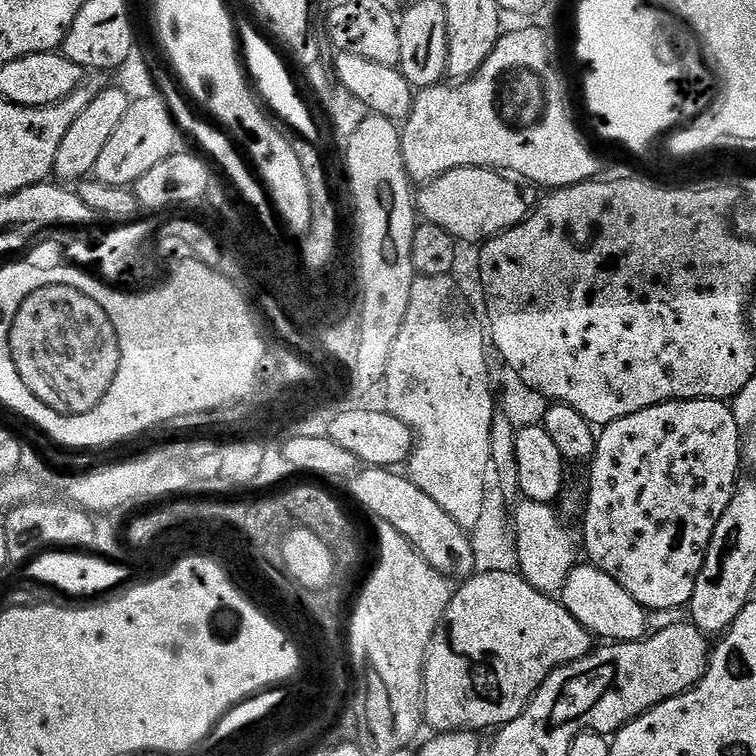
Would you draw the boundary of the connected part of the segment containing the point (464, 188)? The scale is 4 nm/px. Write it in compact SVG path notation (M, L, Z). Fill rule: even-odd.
M452 174L427 187L421 198L419 195L418 212L431 227L440 228L453 240L483 245L520 228L528 219L530 207L515 187L519 188L496 174Z

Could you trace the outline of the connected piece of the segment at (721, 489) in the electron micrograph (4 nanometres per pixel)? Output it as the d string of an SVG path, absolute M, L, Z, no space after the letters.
M681 400L671 404L659 404L653 408L642 410L638 414L630 414L626 418L622 418L613 424L603 425L602 431L599 433L598 439L596 441L596 452L591 458L590 467L587 469L587 471L589 470L588 505L586 505L584 508L584 540L582 536L583 551L584 548L586 551L588 551L588 556L586 556L587 563L593 564L598 570L608 574L610 578L614 580L614 582L618 582L618 586L622 586L622 590L626 590L626 594L630 594L630 598L634 598L646 610L657 608L658 611L664 612L667 610L667 608L680 608L683 606L683 604L684 607L691 605L692 595L694 594L694 586L698 582L698 574L704 565L704 556L706 553L708 553L710 538L714 534L714 530L718 526L718 522L722 518L722 514L726 514L726 506L730 506L734 490L736 489L738 481L741 479L742 473L740 473L740 462L742 464L742 431L738 422L735 421L735 416L732 413L731 407L729 407L727 403L721 402L719 400Z

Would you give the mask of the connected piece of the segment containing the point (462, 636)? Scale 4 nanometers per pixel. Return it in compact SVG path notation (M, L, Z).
M519 571L508 573L484 573L476 572L463 581L464 584L452 593L452 601L448 604L448 609L444 612L444 618L440 621L439 628L436 629L432 640L428 644L428 655L424 658L424 707L422 709L422 720L433 729L433 733L451 732L453 730L481 730L480 728L492 728L509 724L518 714L526 710L526 706L532 701L536 691L544 684L544 680L552 671L561 664L573 664L576 660L581 660L594 648L594 637L571 616L563 603L559 599L545 596L544 593L534 590L527 584Z

